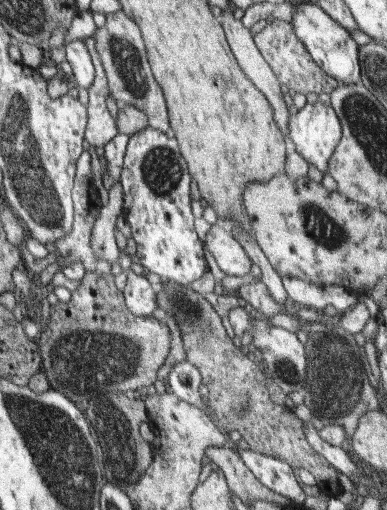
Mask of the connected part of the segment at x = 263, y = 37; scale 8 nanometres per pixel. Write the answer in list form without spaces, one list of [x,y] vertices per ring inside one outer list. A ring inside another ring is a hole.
[[[274,19],[262,31],[255,33],[253,40],[264,60],[271,66],[276,78],[289,89],[292,88],[306,95],[308,92],[330,94],[334,88],[338,87],[340,82],[326,74],[322,67],[314,62],[305,43],[298,38],[296,27],[292,22]]]

